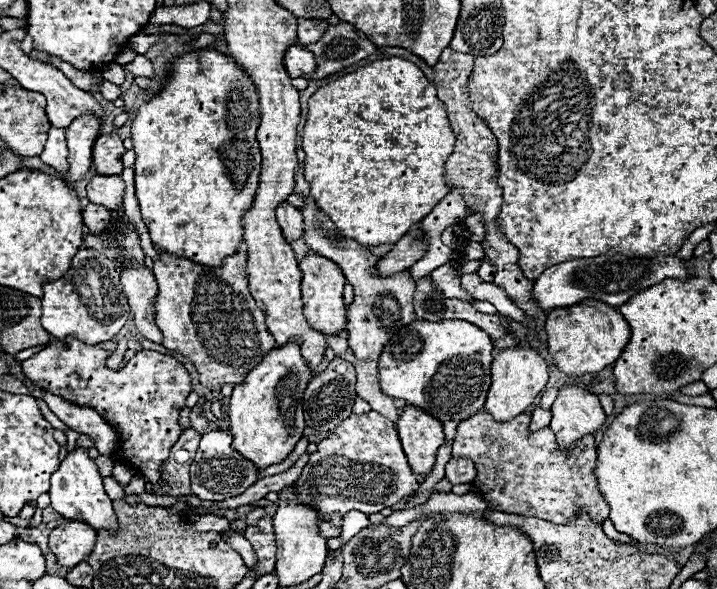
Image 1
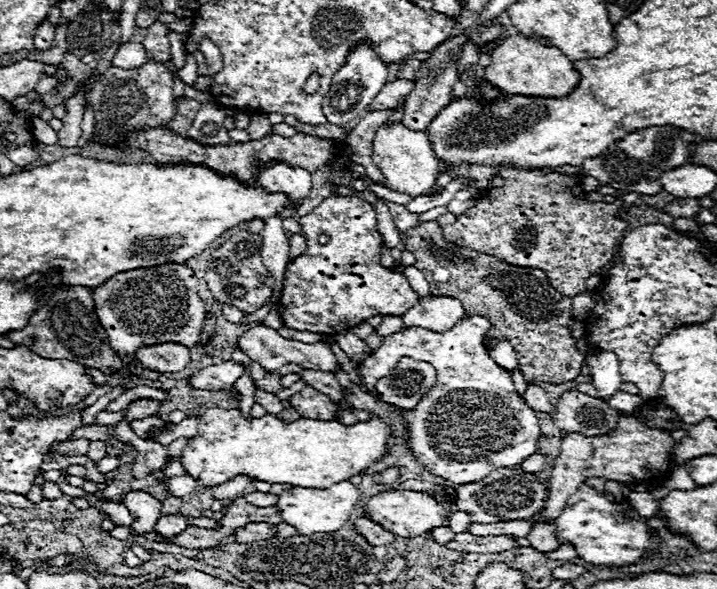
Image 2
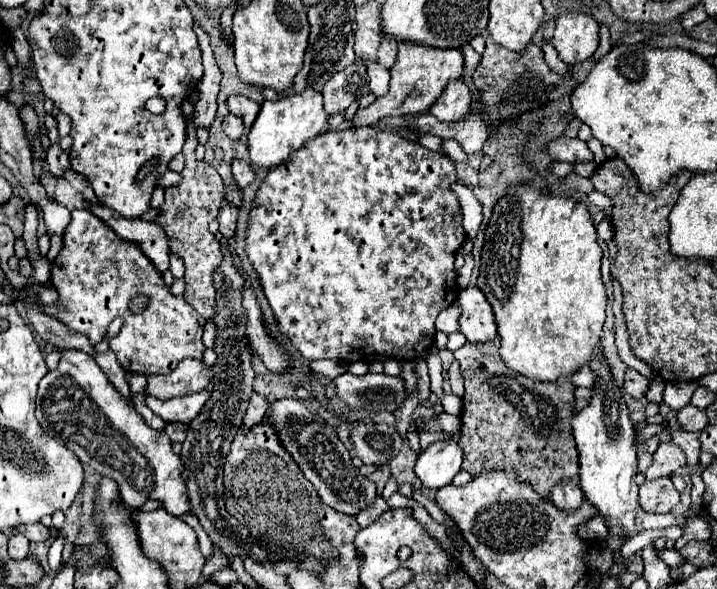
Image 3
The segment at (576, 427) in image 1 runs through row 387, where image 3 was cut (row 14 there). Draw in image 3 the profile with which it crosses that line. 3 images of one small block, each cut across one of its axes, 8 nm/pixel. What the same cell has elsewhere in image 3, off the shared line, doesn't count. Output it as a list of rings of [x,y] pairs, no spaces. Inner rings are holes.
[[[578,12],[562,14],[556,22],[552,40],[562,62],[576,66],[596,52],[600,44],[600,28],[594,18]]]

